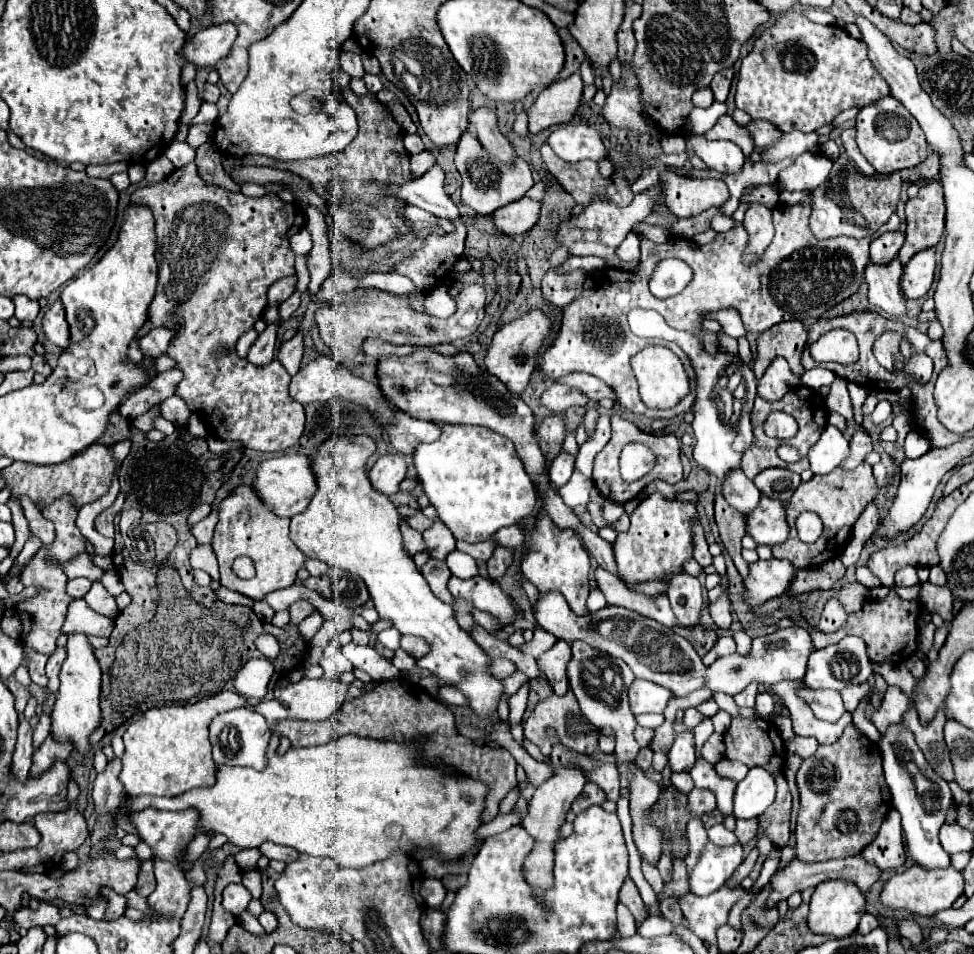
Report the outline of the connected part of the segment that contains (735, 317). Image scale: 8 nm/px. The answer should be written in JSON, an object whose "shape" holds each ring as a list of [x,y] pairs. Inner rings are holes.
{"shape":[[[725,308],[725,310],[719,310],[719,312],[705,312],[703,318],[717,320],[721,324],[721,328],[725,330],[725,334],[729,334],[733,338],[739,338],[739,336],[745,334],[741,316],[739,316],[739,312],[735,308]]]}

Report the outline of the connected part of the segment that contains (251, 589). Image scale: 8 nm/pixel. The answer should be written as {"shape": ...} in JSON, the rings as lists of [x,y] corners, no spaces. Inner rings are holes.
{"shape":[[[249,484],[237,488],[227,500],[221,502],[219,522],[215,526],[211,544],[219,560],[219,584],[251,600],[263,600],[269,592],[289,588],[297,578],[297,570],[307,560],[305,554],[301,554],[301,550],[289,542],[289,520],[273,518],[265,506],[261,508],[261,502],[257,502],[257,496],[253,496]],[[237,556],[249,556],[253,560],[257,574],[251,580],[241,580],[231,572],[231,564]]]}

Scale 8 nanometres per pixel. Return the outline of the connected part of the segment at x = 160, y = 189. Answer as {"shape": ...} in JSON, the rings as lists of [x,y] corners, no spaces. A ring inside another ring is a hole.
{"shape":[[[189,162],[187,166],[183,168],[177,168],[173,170],[165,180],[161,180],[159,184],[153,184],[153,186],[145,186],[145,188],[139,188],[133,192],[131,196],[131,202],[135,204],[145,204],[151,208],[151,212],[155,214],[155,230],[157,230],[157,264],[159,264],[159,282],[157,282],[157,294],[149,306],[149,322],[157,328],[157,326],[167,326],[171,330],[175,330],[175,336],[167,348],[167,356],[175,360],[175,368],[183,372],[183,380],[179,382],[177,390],[175,390],[175,396],[183,398],[187,408],[191,412],[197,412],[201,422],[205,424],[207,432],[217,438],[217,440],[223,440],[223,442],[241,442],[245,448],[251,448],[251,450],[261,450],[261,452],[275,452],[275,450],[285,450],[289,446],[293,446],[299,436],[303,434],[303,426],[305,426],[305,412],[303,412],[303,406],[299,402],[295,402],[289,392],[287,392],[287,386],[289,386],[289,380],[291,376],[285,374],[285,370],[281,370],[279,362],[273,360],[271,364],[265,364],[265,366],[253,366],[251,362],[247,362],[245,358],[239,358],[235,354],[235,342],[239,340],[241,334],[245,334],[249,328],[253,328],[253,324],[261,318],[265,306],[267,306],[267,290],[269,286],[277,280],[277,278],[285,278],[289,274],[295,272],[295,256],[293,252],[289,250],[289,236],[293,236],[297,230],[303,230],[305,228],[305,216],[303,216],[303,210],[297,206],[297,204],[289,204],[289,202],[283,202],[279,200],[277,194],[267,194],[263,198],[247,198],[245,194],[233,194],[229,190],[223,190],[223,188],[215,188],[215,186],[207,186],[199,174],[197,174],[197,168],[193,162]],[[219,348],[225,348],[225,354],[219,354],[217,350]]]}

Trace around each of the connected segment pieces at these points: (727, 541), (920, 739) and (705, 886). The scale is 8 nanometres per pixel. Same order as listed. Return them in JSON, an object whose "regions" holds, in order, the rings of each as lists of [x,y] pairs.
{"regions":[[[[721,492],[715,494],[715,522],[719,526],[719,536],[723,546],[733,558],[739,574],[745,576],[749,572],[747,562],[741,558],[741,538],[745,536],[745,526],[743,526],[745,518],[733,506],[727,504]]],[[[913,706],[907,712],[907,716],[903,718],[903,722],[909,726],[909,730],[913,730],[915,740],[917,740],[921,752],[925,754],[927,762],[931,764],[931,768],[941,778],[945,778],[947,782],[953,782],[955,780],[955,776],[953,776],[953,764],[951,764],[949,750],[947,750],[945,740],[943,740],[943,724],[945,724],[945,720],[947,720],[945,712],[939,710],[937,716],[935,716],[935,720],[929,726],[923,728]]],[[[739,844],[719,848],[719,846],[705,846],[699,864],[689,876],[691,892],[697,896],[707,896],[719,886],[725,884],[725,880],[737,870],[737,866],[743,860],[743,848]]]]}

